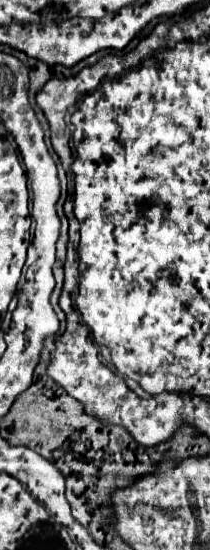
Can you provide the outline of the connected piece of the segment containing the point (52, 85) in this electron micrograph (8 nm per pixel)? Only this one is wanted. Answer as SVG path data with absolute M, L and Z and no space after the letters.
M77 77L69 79L49 79L45 87L37 93L37 105L43 109L49 125L51 125L51 143L55 153L59 155L63 167L71 167L73 155L69 147L71 131L65 125L67 105L77 103L87 93L83 81Z

